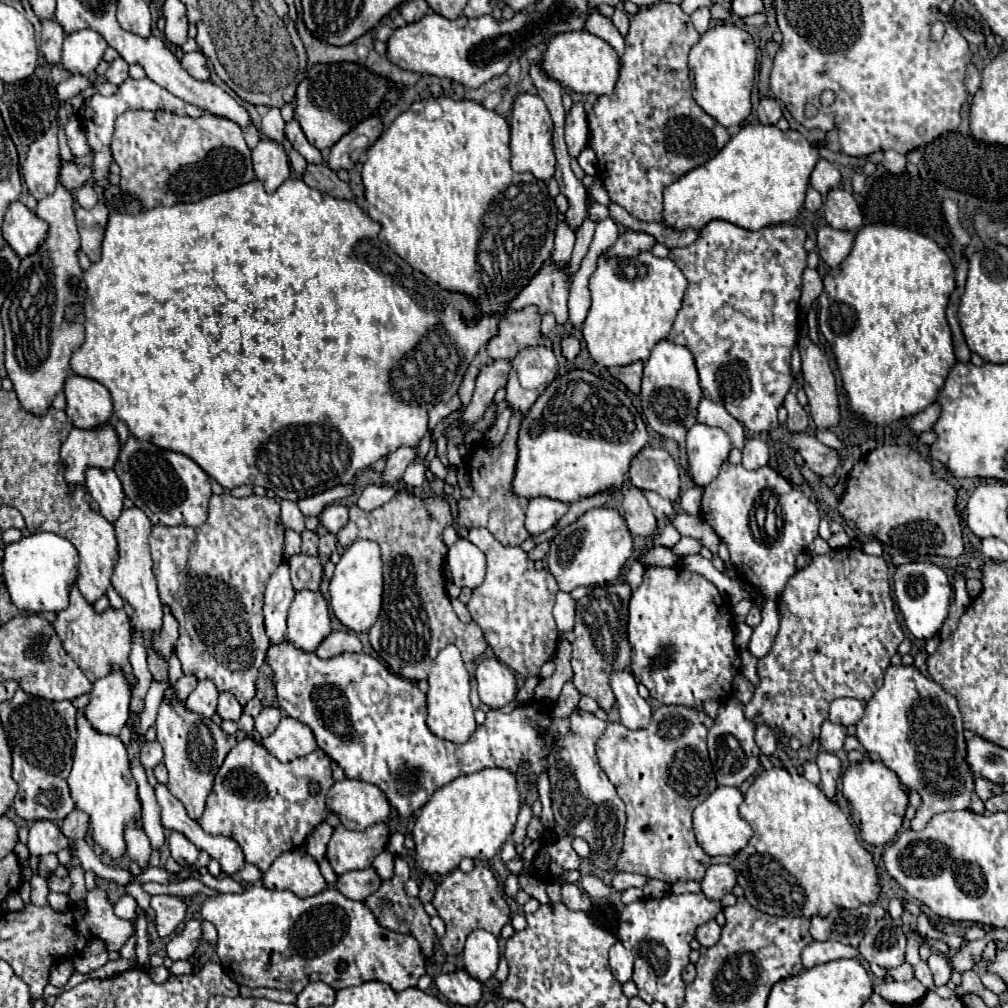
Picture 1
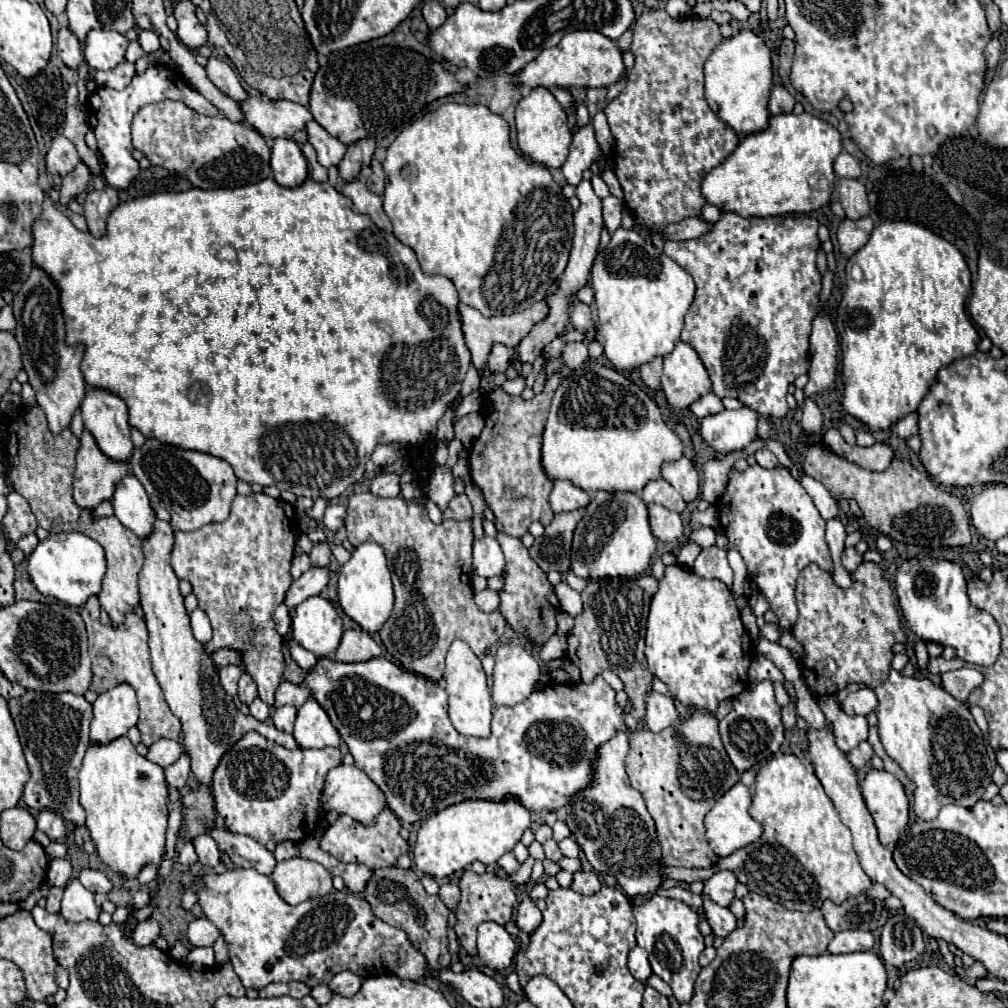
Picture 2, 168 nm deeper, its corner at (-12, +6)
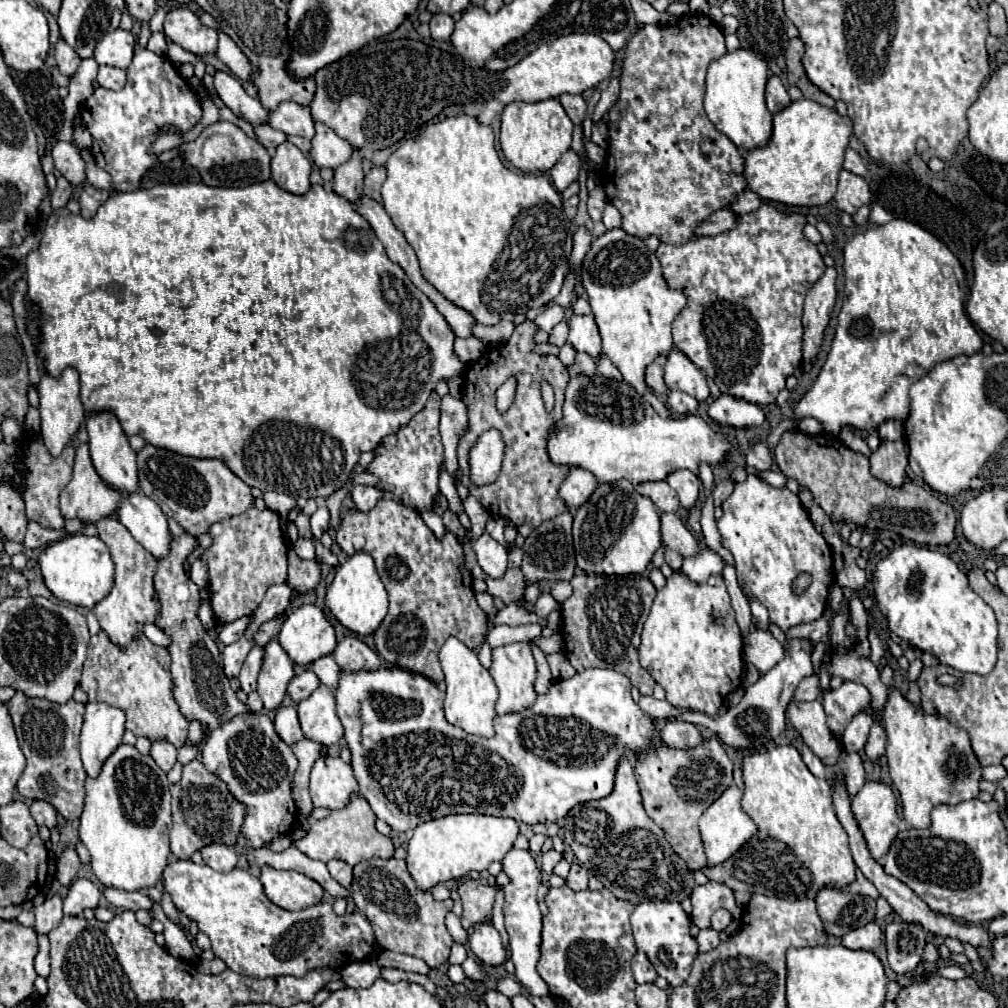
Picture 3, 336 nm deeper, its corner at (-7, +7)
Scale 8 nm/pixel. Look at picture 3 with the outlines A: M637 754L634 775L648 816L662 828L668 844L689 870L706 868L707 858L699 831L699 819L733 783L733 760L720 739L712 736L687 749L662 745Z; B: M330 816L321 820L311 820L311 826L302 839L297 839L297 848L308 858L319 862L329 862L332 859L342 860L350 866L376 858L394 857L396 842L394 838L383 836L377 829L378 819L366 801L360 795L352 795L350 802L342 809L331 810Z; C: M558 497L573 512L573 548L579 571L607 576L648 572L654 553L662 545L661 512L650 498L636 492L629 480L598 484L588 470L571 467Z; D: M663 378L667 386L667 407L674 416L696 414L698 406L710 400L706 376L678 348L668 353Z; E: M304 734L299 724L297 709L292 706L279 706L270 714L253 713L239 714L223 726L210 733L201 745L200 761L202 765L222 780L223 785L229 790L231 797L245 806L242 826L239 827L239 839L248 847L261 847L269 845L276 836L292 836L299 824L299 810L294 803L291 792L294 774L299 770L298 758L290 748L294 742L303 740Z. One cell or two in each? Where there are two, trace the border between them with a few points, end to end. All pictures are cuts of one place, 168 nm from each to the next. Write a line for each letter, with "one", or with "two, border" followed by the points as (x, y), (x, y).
A: one
B: one
C: two, border (599, 484), (587, 499), (573, 512)
D: two, border (667, 391), (678, 389), (697, 398), (701, 402)
E: two, border (272, 716), (275, 731), (289, 745)

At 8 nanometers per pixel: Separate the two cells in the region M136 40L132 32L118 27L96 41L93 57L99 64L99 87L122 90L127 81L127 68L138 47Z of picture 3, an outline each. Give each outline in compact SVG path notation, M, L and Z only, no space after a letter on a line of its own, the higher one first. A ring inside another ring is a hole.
M118 29L108 32L96 41L93 57L99 65L114 66L127 71L138 47L132 32Z
M99 65L97 85L108 90L122 90L127 81L127 71L114 66Z

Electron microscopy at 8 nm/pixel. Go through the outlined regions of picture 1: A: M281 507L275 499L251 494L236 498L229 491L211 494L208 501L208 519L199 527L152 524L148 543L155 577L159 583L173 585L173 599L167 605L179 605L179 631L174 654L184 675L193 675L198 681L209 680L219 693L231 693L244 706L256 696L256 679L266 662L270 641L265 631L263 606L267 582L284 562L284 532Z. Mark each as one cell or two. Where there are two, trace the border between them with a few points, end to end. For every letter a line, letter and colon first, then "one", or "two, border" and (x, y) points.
A: one

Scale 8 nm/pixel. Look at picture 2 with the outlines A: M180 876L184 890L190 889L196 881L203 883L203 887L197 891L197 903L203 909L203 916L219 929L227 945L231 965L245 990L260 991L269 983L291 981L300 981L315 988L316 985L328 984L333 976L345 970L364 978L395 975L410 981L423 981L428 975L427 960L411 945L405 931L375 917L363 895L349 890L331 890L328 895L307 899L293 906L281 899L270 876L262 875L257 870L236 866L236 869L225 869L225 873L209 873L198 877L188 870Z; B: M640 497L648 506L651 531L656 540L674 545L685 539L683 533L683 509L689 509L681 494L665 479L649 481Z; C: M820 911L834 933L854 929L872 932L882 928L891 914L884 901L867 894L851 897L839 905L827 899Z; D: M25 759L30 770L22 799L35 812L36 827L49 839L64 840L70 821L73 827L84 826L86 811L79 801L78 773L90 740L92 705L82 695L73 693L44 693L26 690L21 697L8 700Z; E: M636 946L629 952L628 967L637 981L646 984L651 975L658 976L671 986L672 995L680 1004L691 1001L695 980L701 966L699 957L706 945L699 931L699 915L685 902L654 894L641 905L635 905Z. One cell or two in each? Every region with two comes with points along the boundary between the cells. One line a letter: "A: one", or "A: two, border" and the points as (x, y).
A: one
B: two, border (647, 505), (649, 503), (661, 504), (682, 515)
C: one
D: two, border (36, 813), (42, 808), (50, 808), (60, 814), (67, 823)
E: two, border (636, 946), (640, 946), (646, 952), (648, 962), (654, 973)

